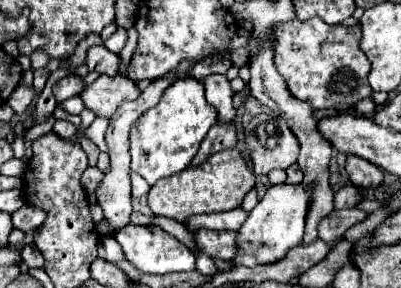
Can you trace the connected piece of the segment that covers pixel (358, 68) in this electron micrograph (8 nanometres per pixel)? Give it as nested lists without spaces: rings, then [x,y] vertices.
[[[320,18],[306,22],[292,20],[276,24],[272,32],[276,40],[276,68],[286,78],[290,92],[310,102],[314,110],[336,110],[346,112],[354,104],[372,94],[370,84],[366,82],[370,72],[370,60],[360,50],[362,30],[360,24],[344,28],[342,24],[330,26]]]

